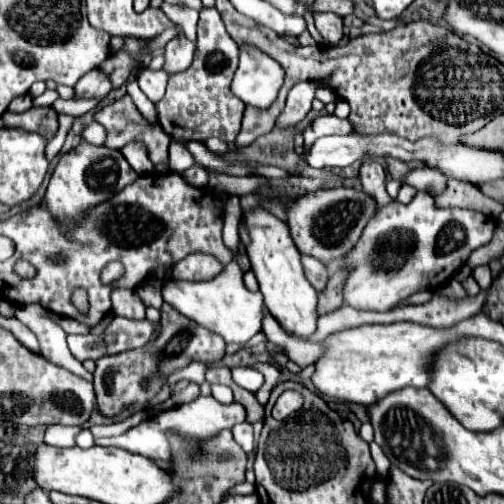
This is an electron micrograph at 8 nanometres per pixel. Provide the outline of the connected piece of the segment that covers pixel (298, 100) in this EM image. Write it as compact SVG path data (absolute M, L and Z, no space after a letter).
M300 82L300 84L296 84L288 92L286 106L284 106L282 114L276 118L276 126L286 130L286 128L292 128L298 122L302 122L306 118L306 114L310 112L310 108L312 108L314 90L316 90L314 82Z

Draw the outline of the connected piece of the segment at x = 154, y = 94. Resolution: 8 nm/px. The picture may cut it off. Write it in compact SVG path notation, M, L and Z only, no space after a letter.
M144 68L138 78L136 78L140 90L152 100L152 102L158 102L162 96L164 96L164 90L166 90L166 82L168 82L168 74L160 68L160 70L150 70L150 68Z

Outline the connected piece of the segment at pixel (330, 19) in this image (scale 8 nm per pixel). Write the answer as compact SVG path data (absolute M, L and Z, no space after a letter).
M316 12L314 14L314 22L318 32L322 34L322 38L330 44L336 44L342 40L344 36L344 26L342 26L342 18L338 14L332 12Z

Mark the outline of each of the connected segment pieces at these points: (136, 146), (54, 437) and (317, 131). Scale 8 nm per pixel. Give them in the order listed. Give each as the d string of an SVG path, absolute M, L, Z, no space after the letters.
M132 140L128 142L124 148L120 148L122 156L128 160L128 164L142 176L142 174L152 173L154 164L148 158L148 150L146 144L140 140Z
M48 426L46 434L44 434L44 442L50 446L58 446L58 448L66 448L66 446L74 446L74 438L80 432L78 426Z
M332 114L320 116L316 118L306 130L304 130L304 154L312 148L312 144L320 138L320 136L330 136L330 134L352 134L356 132L354 124L350 120L340 120Z

